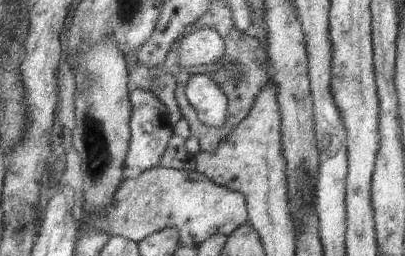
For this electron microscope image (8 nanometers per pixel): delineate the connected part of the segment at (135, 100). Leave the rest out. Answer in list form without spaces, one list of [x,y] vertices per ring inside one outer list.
[[[136,88],[132,91],[131,96],[133,105],[132,139],[126,166],[129,168],[138,167],[143,171],[151,170],[159,165],[166,148],[169,146],[170,139],[175,134],[175,128],[170,123],[166,105],[150,90]]]

